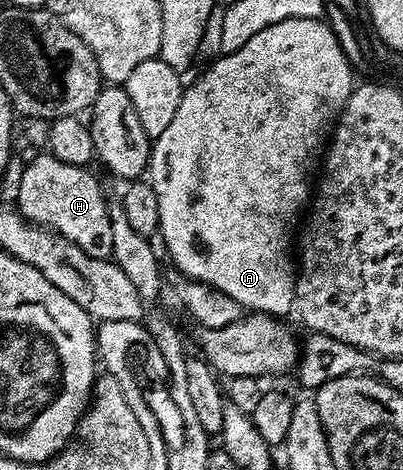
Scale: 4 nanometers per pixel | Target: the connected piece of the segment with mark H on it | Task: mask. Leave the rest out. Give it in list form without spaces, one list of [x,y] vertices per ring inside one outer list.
[[[38,153],[34,160],[27,162],[23,169],[18,214],[39,227],[48,227],[57,235],[63,235],[72,245],[84,249],[88,257],[110,259],[112,256],[112,221],[108,198],[102,192],[93,170],[76,165],[64,165],[48,153]]]

